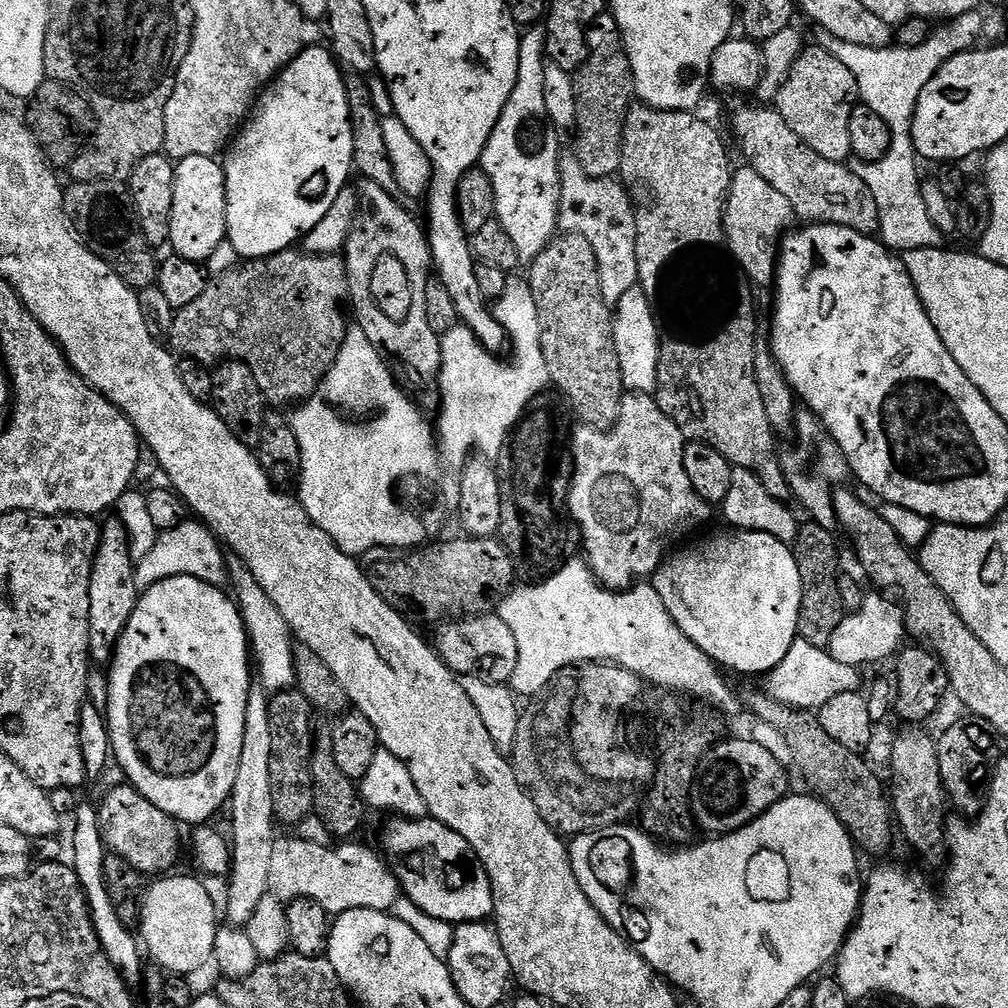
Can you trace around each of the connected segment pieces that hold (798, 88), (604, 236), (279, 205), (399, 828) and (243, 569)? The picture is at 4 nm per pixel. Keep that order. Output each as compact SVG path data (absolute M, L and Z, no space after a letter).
M808 46L792 63L790 74L776 95L774 107L786 126L790 126L814 154L842 164L852 156L850 114L857 107L859 95L854 74L850 74L834 54L819 46Z
M565 155L560 162L559 227L565 233L581 236L590 242L600 275L602 298L615 306L624 294L638 284L636 257L636 210L632 197L619 179L594 178L582 170L575 155Z
M327 47L307 48L305 52L298 54L298 58L294 58L294 62L290 62L284 67L283 72L278 77L278 82L273 83L260 93L258 104L259 108L261 107L260 113L258 113L258 108L255 115L241 127L238 135L231 141L230 151L227 153L227 156L229 155L228 160L223 161L224 177L226 178L226 222L228 223L226 240L229 245L232 243L232 248L238 255L244 256L240 258L245 261L261 260L263 256L272 256L275 252L289 251L295 245L292 244L295 240L297 243L310 230L314 230L314 226L318 226L318 222L322 222L322 218L326 214L326 210L330 210L334 198L338 198L338 194L349 183L348 175L353 175L354 172L352 162L354 138L352 137L348 99L344 89L344 76L341 65Z
M392 818L384 832L383 855L396 874L403 895L430 918L453 926L484 922L493 915L494 894L475 852L454 830L431 818Z
M234 554L227 557L226 563L230 588L239 607L240 617L244 620L244 628L248 632L250 652L254 657L255 667L258 669L259 683L260 680L264 683L268 694L291 689L296 684L294 658L292 657L294 647L292 629L289 628L286 618L282 618L278 606L274 606L274 602L270 602L266 590L262 590L262 586L258 586L254 574L250 574L248 567Z

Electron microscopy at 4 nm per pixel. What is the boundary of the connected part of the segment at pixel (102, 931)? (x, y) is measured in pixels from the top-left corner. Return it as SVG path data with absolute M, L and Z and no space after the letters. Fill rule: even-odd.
M88 802L81 803L74 813L75 820L76 829L72 832L70 863L76 869L84 897L88 899L88 915L92 917L96 937L100 940L100 945L104 953L107 954L108 961L115 966L125 981L133 982L132 980L136 980L140 976L140 952L142 956L142 948L134 935L133 929L124 924L122 918L118 918L116 905L112 903L108 887L104 881L106 846L102 842L102 834L98 830L100 817L97 809L93 805L91 808ZM132 932L134 937L132 937Z

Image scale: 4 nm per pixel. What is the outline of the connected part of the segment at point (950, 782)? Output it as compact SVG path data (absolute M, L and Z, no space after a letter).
M964 714L961 720L956 720L941 736L938 736L938 755L940 757L940 777L944 783L947 799L957 808L964 818L975 818L984 809L984 801L988 794L988 786L992 783L994 765L997 763L996 744L997 733L992 731L990 722L971 714Z

